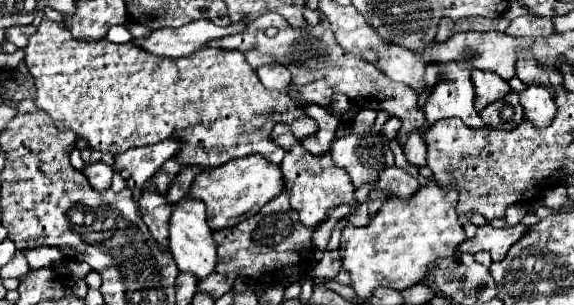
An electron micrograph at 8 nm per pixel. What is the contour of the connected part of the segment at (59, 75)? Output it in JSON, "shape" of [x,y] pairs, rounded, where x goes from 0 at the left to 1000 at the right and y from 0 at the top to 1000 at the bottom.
{"shape":[[[73,59],[70,85],[66,85],[66,105],[59,118],[52,118],[52,138],[49,151],[42,157],[45,170],[45,190],[42,203],[49,210],[49,230],[52,243],[59,249],[63,262],[63,348],[70,361],[77,361],[91,393],[94,407],[101,413],[101,426],[125,426],[132,433],[136,452],[150,459],[153,479],[160,492],[171,492],[171,498],[192,498],[192,505],[209,505],[209,498],[220,498],[223,485],[233,485],[233,479],[258,479],[258,472],[272,472],[272,466],[282,466],[289,452],[303,452],[303,459],[314,459],[317,466],[317,485],[310,498],[310,511],[303,511],[310,525],[310,538],[317,544],[352,544],[352,551],[369,551],[369,544],[387,544],[408,518],[425,518],[425,511],[436,511],[436,505],[456,505],[467,531],[474,538],[490,538],[495,515],[495,492],[486,479],[481,479],[470,452],[470,433],[477,420],[477,407],[491,400],[491,407],[502,407],[509,413],[516,393],[523,387],[533,387],[533,367],[530,354],[519,348],[516,328],[509,328],[498,302],[484,302],[484,295],[467,295],[456,282],[456,269],[449,262],[446,236],[429,210],[422,170],[411,170],[411,164],[380,164],[380,157],[352,157],[345,170],[334,170],[331,184],[321,184],[321,190],[282,190],[282,184],[268,184],[261,170],[251,170],[247,157],[233,151],[233,144],[195,144],[188,131],[171,131],[171,138],[143,138],[143,131],[129,131],[122,118],[122,105],[115,98],[111,79],[105,72],[91,72],[84,59]]]}

